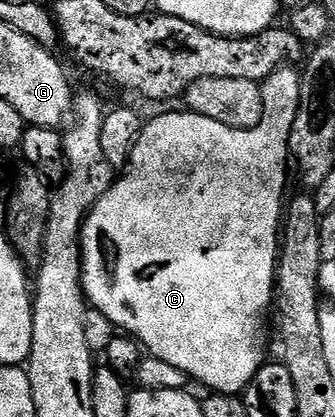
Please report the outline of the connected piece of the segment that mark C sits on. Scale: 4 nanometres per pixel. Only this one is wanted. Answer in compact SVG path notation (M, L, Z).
M285 66L278 73L278 81L280 80L280 108L273 110L265 110L262 118L258 122L258 126L253 128L231 128L230 126L222 126L222 122L214 122L214 118L202 118L202 114L197 112L189 112L181 110L181 112L164 112L161 116L156 116L153 120L149 119L144 125L142 134L138 138L138 142L134 146L132 156L128 160L128 167L123 169L124 176L115 181L109 188L105 196L98 201L84 219L84 224L80 228L80 265L82 266L82 282L84 283L84 294L87 303L91 307L97 308L102 314L106 314L106 318L110 318L110 322L117 329L123 330L127 335L140 341L141 345L146 349L147 355L162 358L162 362L170 362L170 366L178 366L178 370L182 370L193 381L201 380L212 392L227 392L229 394L243 393L244 388L254 378L254 374L258 374L260 367L266 363L264 351L268 348L268 332L264 329L264 319L267 318L267 308L270 309L274 304L274 289L276 286L276 266L278 263L278 249L282 239L282 217L286 212L286 195L284 191L288 188L288 164L290 168L290 157L288 155L288 139L290 138L290 130L294 126L294 118L300 109L300 86L302 83L301 73L296 73L297 69L292 66Z

